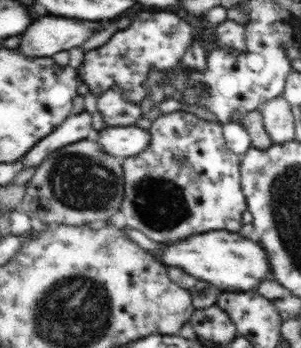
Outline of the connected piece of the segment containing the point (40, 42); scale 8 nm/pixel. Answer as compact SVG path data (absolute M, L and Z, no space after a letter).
M40 18L20 40L16 50L24 56L51 57L56 52L79 47L102 22L78 22L66 18Z

